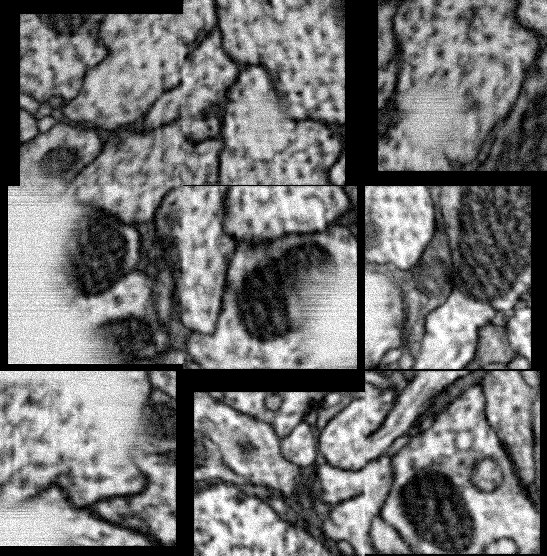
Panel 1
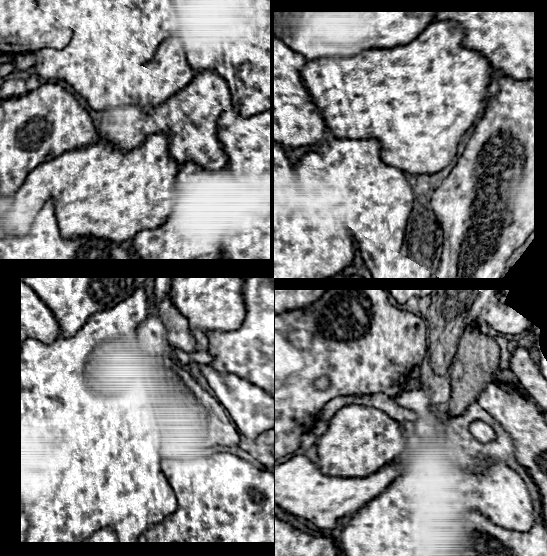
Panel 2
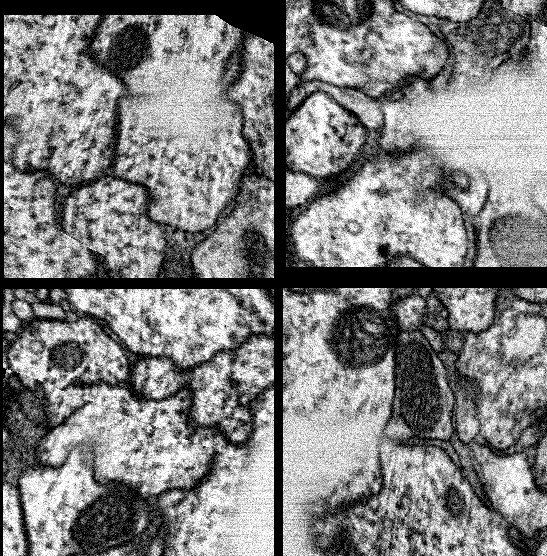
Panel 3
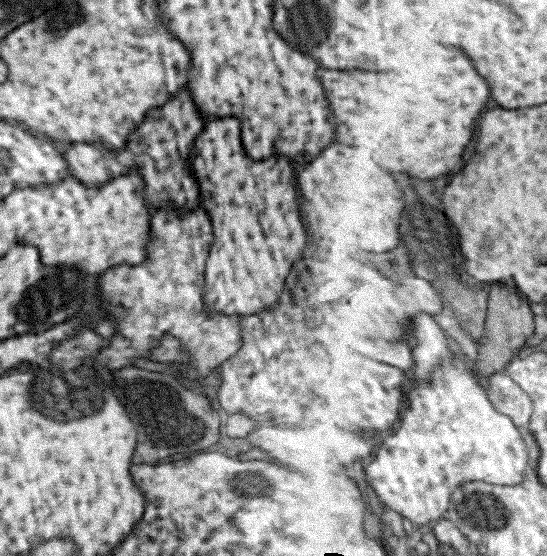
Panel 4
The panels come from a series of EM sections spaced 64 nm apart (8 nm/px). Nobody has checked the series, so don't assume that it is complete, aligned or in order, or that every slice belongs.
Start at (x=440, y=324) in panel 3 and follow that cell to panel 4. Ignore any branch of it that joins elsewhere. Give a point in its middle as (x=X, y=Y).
(x=169, y=353)

